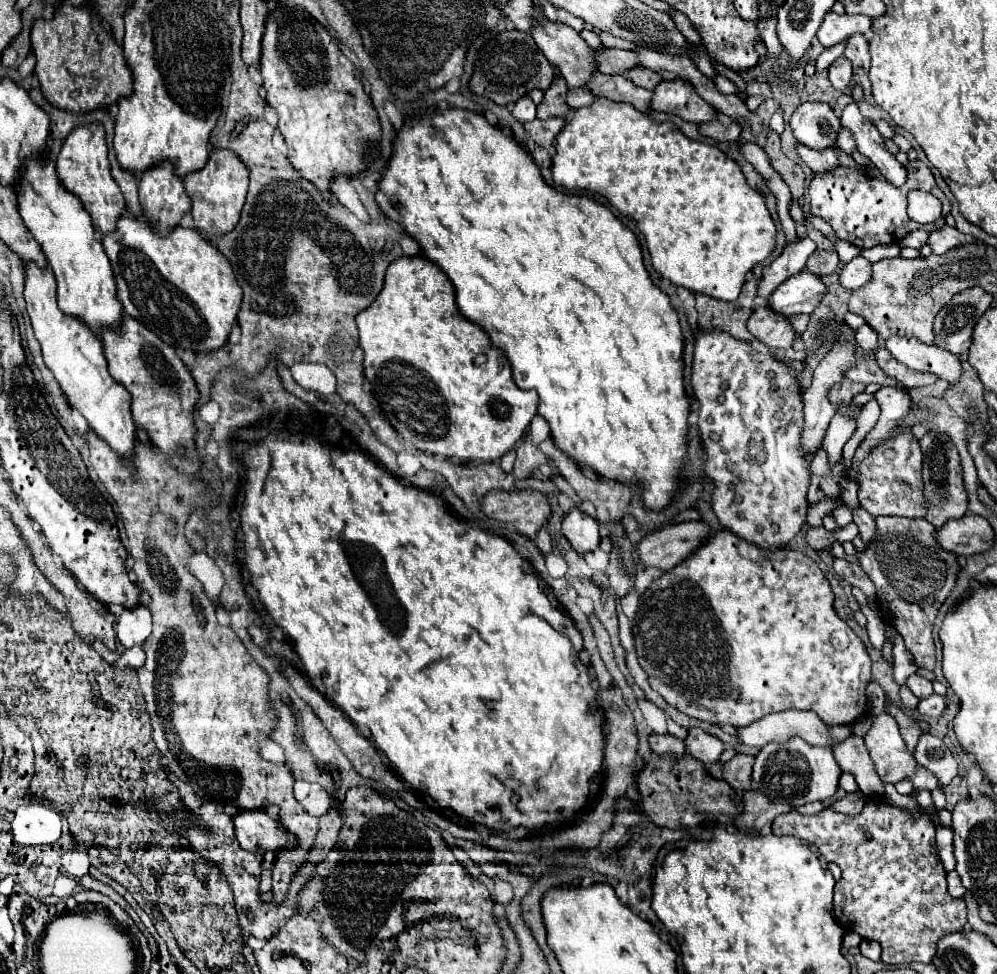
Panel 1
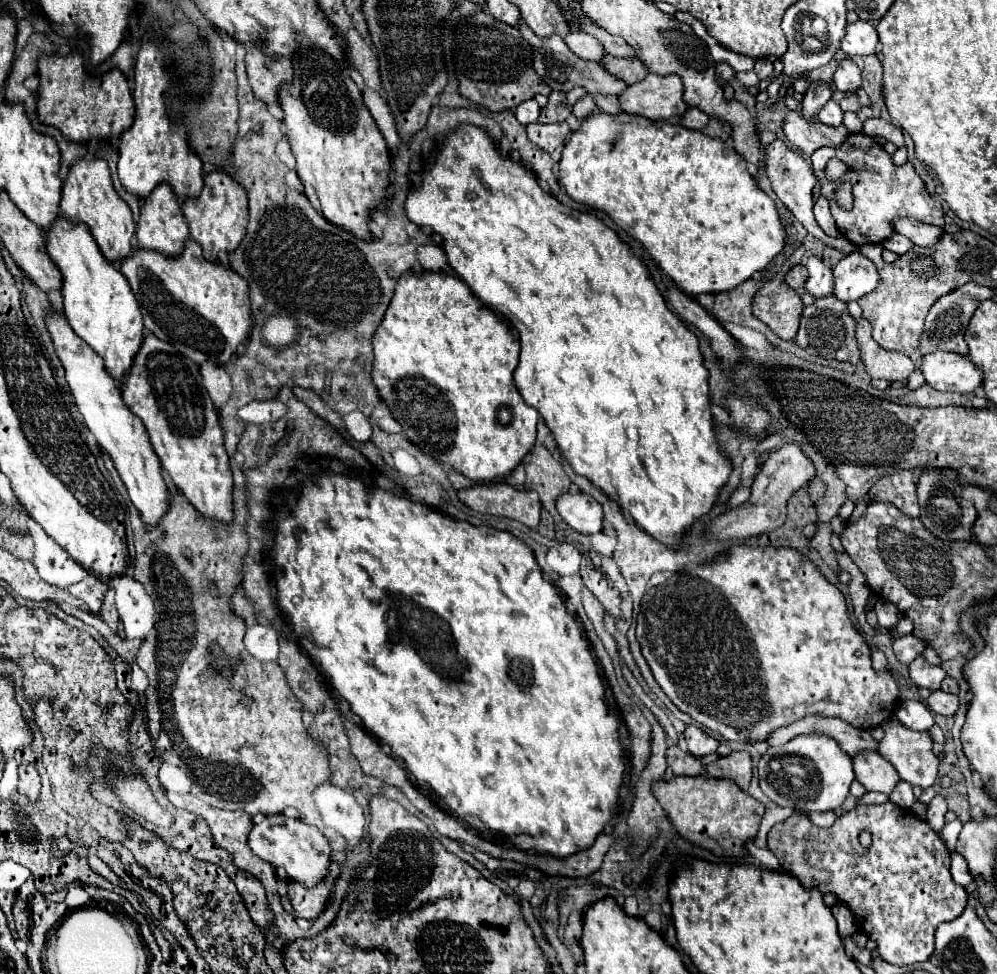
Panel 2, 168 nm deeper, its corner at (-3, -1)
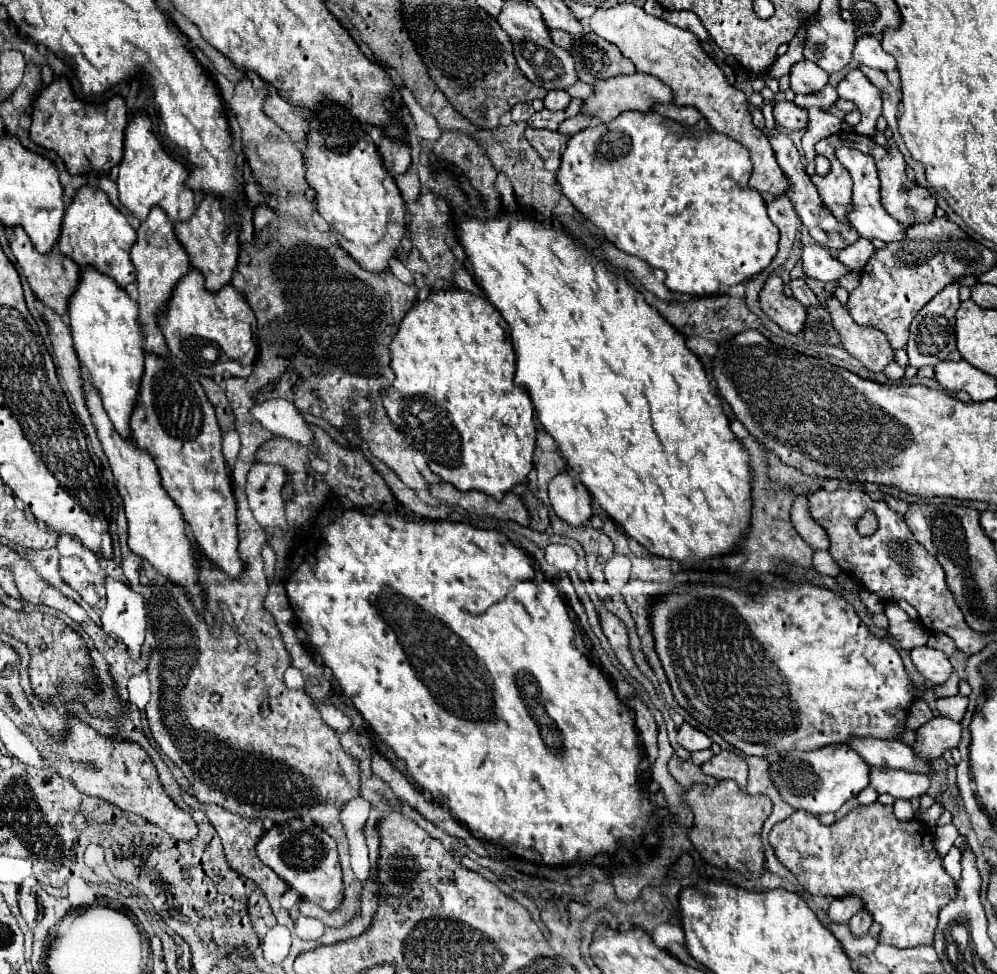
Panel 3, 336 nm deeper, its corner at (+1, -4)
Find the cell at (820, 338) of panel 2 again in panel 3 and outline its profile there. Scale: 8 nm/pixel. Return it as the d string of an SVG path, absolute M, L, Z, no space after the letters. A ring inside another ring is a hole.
M807 279L807 285L811 287L811 291L817 295L819 305L817 307L809 307L807 309L807 319L805 319L805 327L803 327L803 337L809 343L819 343L819 345L841 345L841 337L837 333L837 329L831 323L831 315L827 311L827 299L833 297L831 291L825 289L823 281L813 281Z

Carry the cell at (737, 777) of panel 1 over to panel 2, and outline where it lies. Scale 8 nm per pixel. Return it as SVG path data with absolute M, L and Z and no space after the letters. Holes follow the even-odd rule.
M731 752L713 764L707 764L707 774L713 778L729 778L743 792L747 792L751 782L751 756L749 752Z

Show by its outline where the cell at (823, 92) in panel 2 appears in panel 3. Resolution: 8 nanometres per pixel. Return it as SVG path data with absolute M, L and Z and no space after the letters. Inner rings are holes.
M803 59L791 67L789 77L791 77L791 89L795 93L811 95L819 93L827 85L829 75L821 67L815 67L815 63Z

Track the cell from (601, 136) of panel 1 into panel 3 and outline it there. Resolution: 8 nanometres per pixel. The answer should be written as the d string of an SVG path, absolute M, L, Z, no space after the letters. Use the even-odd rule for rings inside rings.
M625 111L611 123L601 123L597 127L587 127L579 133L575 133L569 143L565 153L561 155L561 167L557 171L557 181L561 185L563 195L575 205L579 213L583 213L589 221L593 221L609 241L613 241L621 251L635 255L643 261L647 261L655 269L663 269L667 273L667 287L671 291L679 293L689 293L689 295L713 295L719 291L721 285L737 285L743 283L745 279L761 273L771 259L777 255L777 243L779 243L779 229L777 225L769 219L765 201L759 191L747 185L751 175L751 161L749 161L749 151L735 143L733 139L719 135L715 131L699 131L695 127L685 127L673 119L661 117L655 111L649 113L639 113L639 111Z

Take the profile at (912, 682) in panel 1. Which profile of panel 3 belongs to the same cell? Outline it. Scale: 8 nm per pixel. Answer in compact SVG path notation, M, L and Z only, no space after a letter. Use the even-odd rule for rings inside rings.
M919 647L911 651L911 661L931 685L943 685L953 673L949 659L931 647Z

